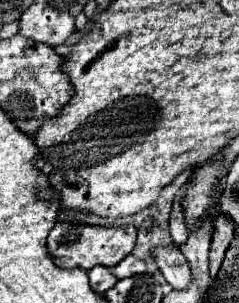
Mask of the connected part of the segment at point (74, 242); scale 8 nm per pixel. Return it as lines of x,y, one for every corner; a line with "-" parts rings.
62,221
48,235
48,251
56,257
56,263
62,267
84,267
92,269
96,265
114,267
126,255
132,253
136,245
136,227
100,227
100,225
82,225
76,221

